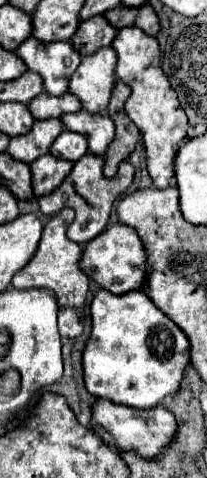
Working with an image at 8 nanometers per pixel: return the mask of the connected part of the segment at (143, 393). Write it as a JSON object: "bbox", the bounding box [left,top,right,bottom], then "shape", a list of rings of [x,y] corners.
{"bbox":[83,290,191,410],"shape":[[[99,290],[91,302],[91,318],[93,330],[83,352],[89,394],[137,410],[157,408],[165,398],[177,396],[185,370],[191,364],[189,338],[143,290],[121,296]]]}

